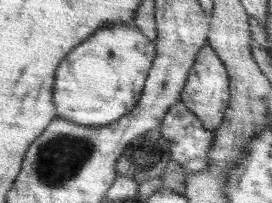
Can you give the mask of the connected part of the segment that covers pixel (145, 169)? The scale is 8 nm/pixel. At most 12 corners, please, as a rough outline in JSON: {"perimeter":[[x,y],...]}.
{"perimeter":[[158,128],[127,146],[116,176],[140,185],[161,177],[170,160]]}

